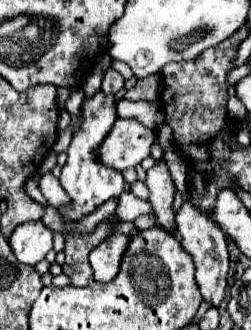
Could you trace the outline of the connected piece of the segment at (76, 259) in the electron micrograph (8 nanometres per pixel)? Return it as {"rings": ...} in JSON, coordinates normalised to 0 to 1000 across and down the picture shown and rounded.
{"rings":[[[430,667],[398,673],[382,703],[351,709],[351,715],[263,709],[263,752],[255,752],[263,794],[247,806],[247,824],[279,842],[279,867],[335,873],[375,855],[375,824],[351,800],[351,770],[382,739],[398,739],[430,715],[438,715]]]}

